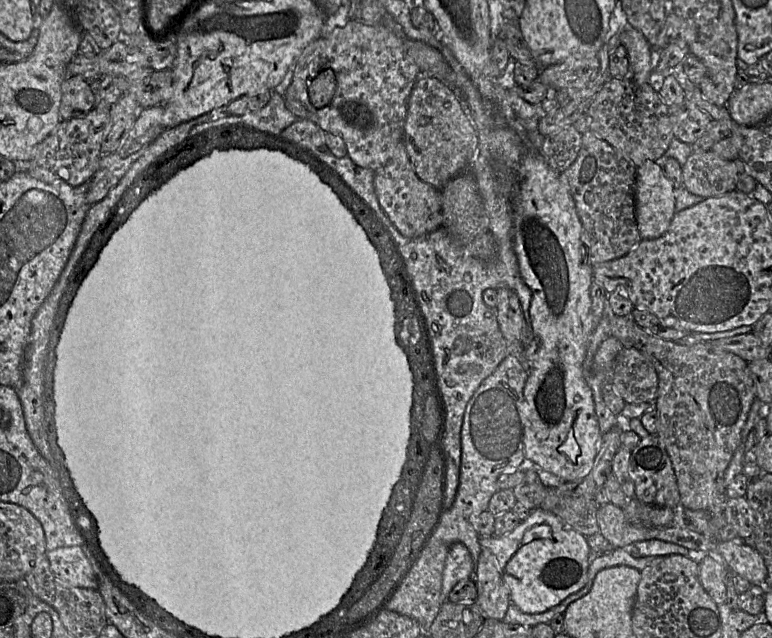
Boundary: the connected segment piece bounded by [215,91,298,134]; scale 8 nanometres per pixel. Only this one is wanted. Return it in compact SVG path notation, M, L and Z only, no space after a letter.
M273 91L269 102L263 108L241 115L222 117L219 121L215 122L215 125L245 122L262 130L281 134L285 128L296 120L298 120L298 117L287 108L283 93Z

